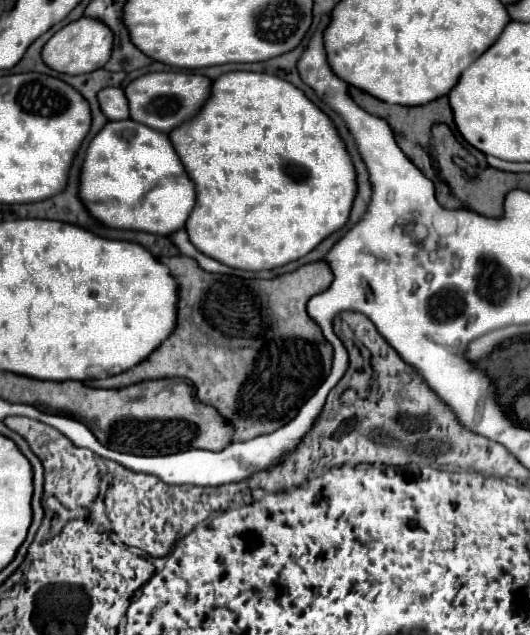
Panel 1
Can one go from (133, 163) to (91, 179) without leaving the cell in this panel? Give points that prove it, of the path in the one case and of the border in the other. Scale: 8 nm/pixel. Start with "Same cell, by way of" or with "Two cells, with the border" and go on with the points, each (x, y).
Same cell, by way of (123, 175), (116, 186)

